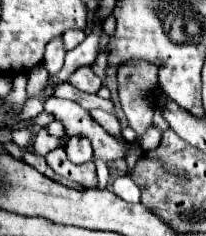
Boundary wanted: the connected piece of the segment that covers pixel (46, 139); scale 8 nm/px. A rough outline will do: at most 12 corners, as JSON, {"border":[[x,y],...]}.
{"border":[[41,129],[31,151],[35,155],[47,155],[61,143]]}

